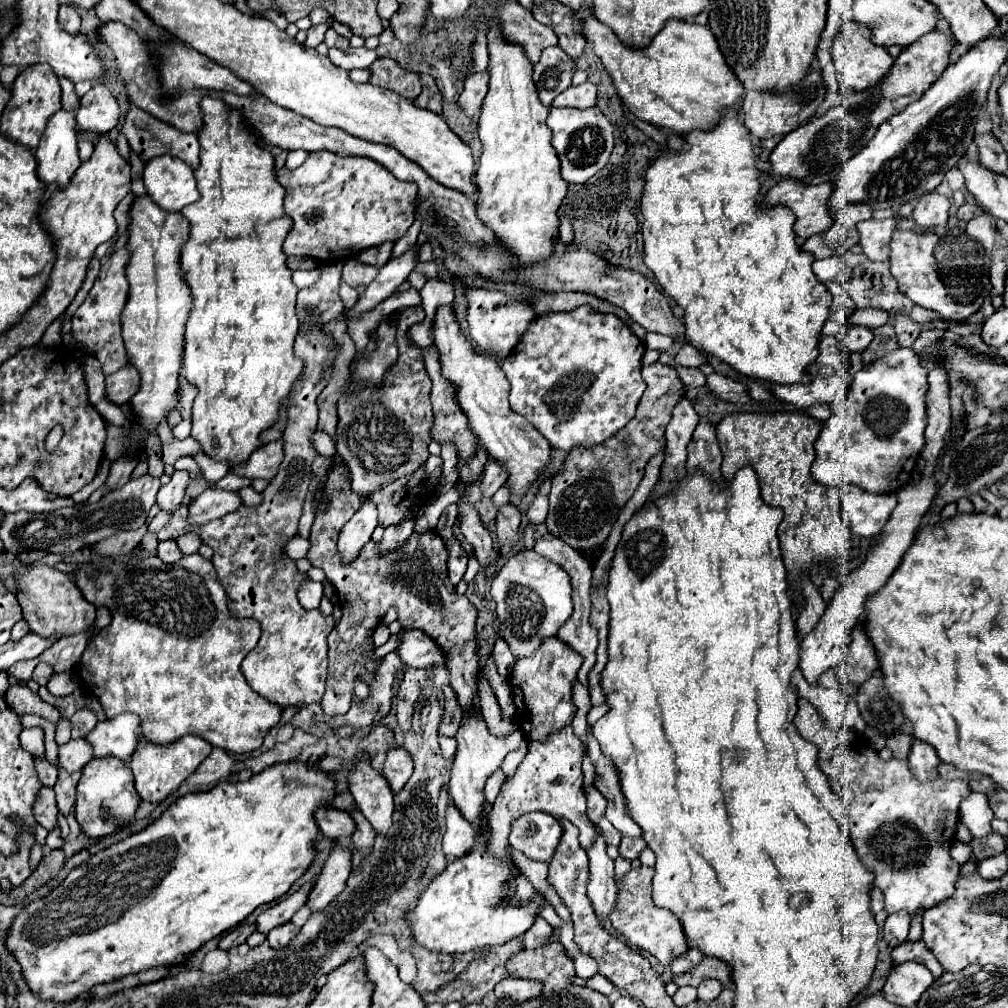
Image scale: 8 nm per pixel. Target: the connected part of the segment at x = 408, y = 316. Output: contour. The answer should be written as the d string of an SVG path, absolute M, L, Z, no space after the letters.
M421 306L417 308L401 308L399 328L397 328L397 344L399 344L399 360L395 368L383 380L383 388L367 388L363 396L355 396L355 400L339 400L339 424L337 424L337 452L345 460L351 474L351 488L357 496L363 498L361 508L353 514L353 518L343 526L339 534L339 552L343 562L351 562L365 542L369 542L375 526L377 526L377 506L369 502L369 496L397 478L411 476L417 468L427 460L427 444L429 428L433 424L433 412L429 402L431 380L427 376L423 356L415 346L409 346L405 340L405 332L411 324L417 324L425 318Z

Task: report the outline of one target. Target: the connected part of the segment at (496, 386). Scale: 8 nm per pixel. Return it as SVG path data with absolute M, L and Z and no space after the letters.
M451 304L437 308L435 314L435 344L441 352L443 376L457 386L457 402L469 418L471 430L479 436L483 448L507 468L507 482L511 492L523 492L531 482L535 482L549 460L551 446L547 440L527 422L523 416L515 414L509 408L509 384L503 376L501 366L493 360L493 356L477 354L471 348L471 342L461 332L459 322Z

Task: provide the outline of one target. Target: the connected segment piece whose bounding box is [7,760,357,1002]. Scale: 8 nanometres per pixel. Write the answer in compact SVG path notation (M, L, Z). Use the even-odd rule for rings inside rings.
M291 760L291 762L277 762L269 768L265 768L263 772L251 776L245 782L227 782L221 780L213 790L209 792L197 792L197 794L185 794L181 796L169 810L163 812L161 818L157 818L153 824L149 824L143 832L133 834L129 838L125 838L119 844L113 844L101 852L97 852L95 856L91 856L85 866L81 864L79 868L75 868L63 882L59 888L55 888L49 896L31 902L13 922L9 936L7 936L7 948L15 954L15 958L19 960L19 964L23 966L23 974L27 978L29 988L43 1000L57 1000L57 1002L69 1002L85 992L89 992L93 986L103 984L103 982L111 982L117 980L125 974L135 974L141 970L149 970L155 966L171 966L177 964L179 960L183 960L187 954L191 954L193 950L197 950L201 944L205 944L207 940L219 936L221 932L237 926L241 920L245 920L257 906L265 904L265 902L273 902L279 900L283 894L289 892L289 888L293 886L293 882L297 878L301 878L307 868L311 866L313 858L315 858L315 840L319 834L323 834L325 838L337 840L341 836L351 836L357 828L355 820L351 818L349 812L337 810L337 808L329 808L333 798L337 796L337 782L333 780L333 776L325 770L321 770L317 764L309 764L303 760ZM319 808L327 808L323 812L319 812L317 820L319 826L315 822L315 812Z

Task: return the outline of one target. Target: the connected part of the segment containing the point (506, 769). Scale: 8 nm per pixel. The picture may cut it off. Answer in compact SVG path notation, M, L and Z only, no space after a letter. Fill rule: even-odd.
M524 740L521 747L507 754L501 766L506 778L511 778L513 776L513 774L516 772L517 766L523 760L527 752L528 742Z

